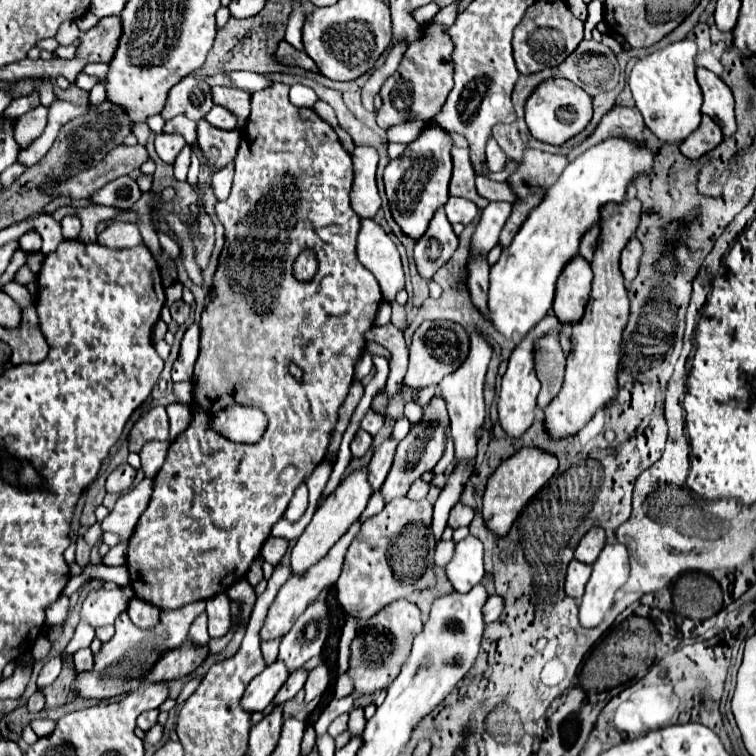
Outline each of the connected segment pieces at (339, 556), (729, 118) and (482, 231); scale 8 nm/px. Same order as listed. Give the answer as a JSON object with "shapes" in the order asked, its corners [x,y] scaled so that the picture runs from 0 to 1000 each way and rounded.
{"shapes":[[[[471,689],[471,692],[450,710],[450,716],[431,731],[431,737],[426,737],[426,739],[423,739],[418,747],[413,747],[407,755],[402,755],[402,758],[397,758],[397,761],[384,761],[384,766],[370,776],[362,798],[357,800],[354,816],[352,816],[352,821],[349,821],[349,827],[347,827],[347,835],[344,835],[344,845],[347,845],[347,848],[357,848],[357,845],[376,843],[376,840],[384,835],[384,829],[389,827],[389,821],[394,819],[394,813],[423,787],[423,782],[426,782],[429,776],[444,771],[444,766],[447,766],[447,761],[450,761],[450,755],[452,755],[455,731],[458,731],[460,721],[466,718],[466,713],[471,710],[474,702],[476,702],[476,692]]],[[[931,89],[921,91],[921,104],[931,126],[929,149],[950,160],[958,181],[968,181],[974,176],[974,160],[971,160],[971,128],[966,115]]],[[[651,266],[635,287],[635,295],[630,298],[630,306],[624,311],[624,321],[622,321],[622,340],[632,340],[632,337],[646,337],[648,329],[659,321],[659,311],[669,295],[669,290],[675,287],[677,271],[669,266]]]]}

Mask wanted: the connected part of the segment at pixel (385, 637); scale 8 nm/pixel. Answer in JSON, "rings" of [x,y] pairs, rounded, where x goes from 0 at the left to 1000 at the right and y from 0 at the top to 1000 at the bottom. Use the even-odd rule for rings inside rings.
{"rings":[[[526,792],[511,800],[495,816],[481,821],[474,829],[471,845],[466,848],[466,866],[463,866],[463,885],[460,885],[460,893],[468,898],[471,914],[487,919],[511,911],[529,890],[529,880],[542,866],[545,845],[556,835],[558,835],[556,806],[537,792]]]}

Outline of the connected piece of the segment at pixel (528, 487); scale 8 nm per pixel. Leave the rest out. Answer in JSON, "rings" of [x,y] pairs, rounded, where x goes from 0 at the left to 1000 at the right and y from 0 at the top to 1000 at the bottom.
{"rings":[[[693,591],[675,607],[669,607],[646,634],[640,657],[638,657],[638,684],[643,700],[653,710],[667,710],[672,708],[677,692],[683,689],[683,681],[690,676],[690,671],[720,644],[720,639],[735,626],[738,620],[738,607],[733,602],[725,602],[714,594],[706,591]]]}

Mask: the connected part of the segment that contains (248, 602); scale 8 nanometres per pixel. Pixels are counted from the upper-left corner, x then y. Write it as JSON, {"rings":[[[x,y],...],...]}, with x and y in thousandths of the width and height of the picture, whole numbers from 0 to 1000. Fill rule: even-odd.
{"rings":[[[317,766],[315,771],[310,771],[302,779],[302,787],[304,787],[304,792],[312,792],[320,798],[317,800],[317,816],[320,816],[320,821],[325,821],[333,811],[336,795],[339,795],[339,787],[336,787],[336,779],[331,776],[331,771],[325,766]]]}

